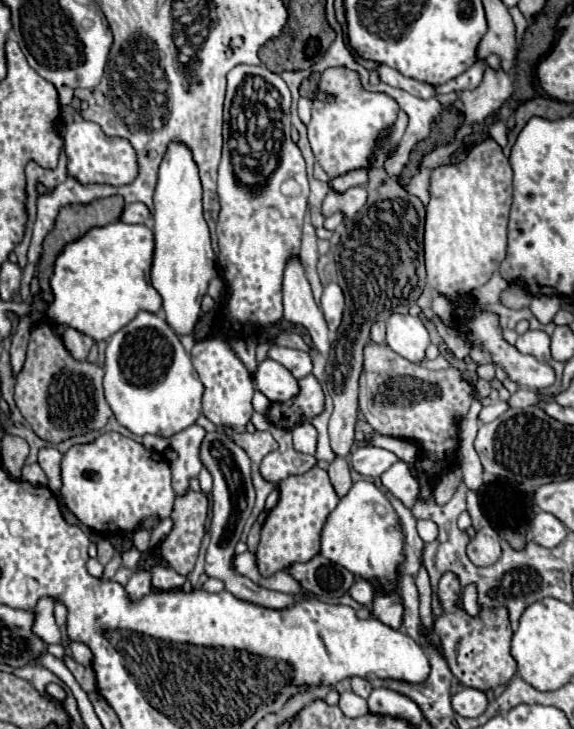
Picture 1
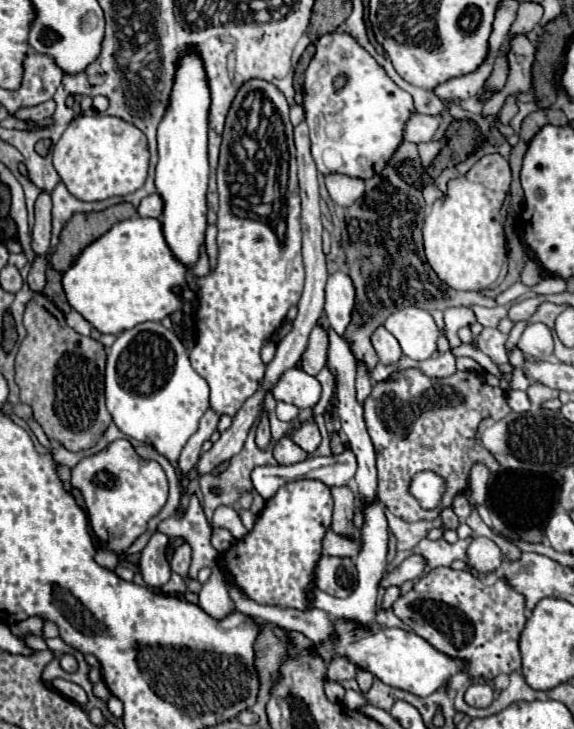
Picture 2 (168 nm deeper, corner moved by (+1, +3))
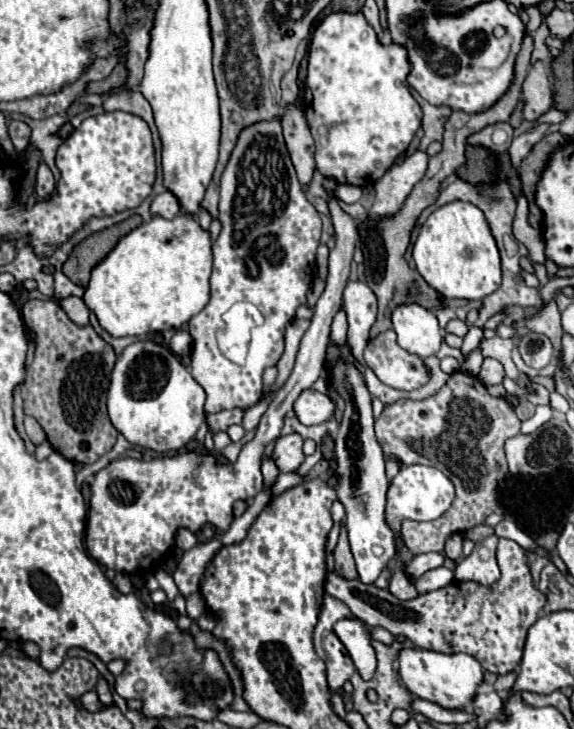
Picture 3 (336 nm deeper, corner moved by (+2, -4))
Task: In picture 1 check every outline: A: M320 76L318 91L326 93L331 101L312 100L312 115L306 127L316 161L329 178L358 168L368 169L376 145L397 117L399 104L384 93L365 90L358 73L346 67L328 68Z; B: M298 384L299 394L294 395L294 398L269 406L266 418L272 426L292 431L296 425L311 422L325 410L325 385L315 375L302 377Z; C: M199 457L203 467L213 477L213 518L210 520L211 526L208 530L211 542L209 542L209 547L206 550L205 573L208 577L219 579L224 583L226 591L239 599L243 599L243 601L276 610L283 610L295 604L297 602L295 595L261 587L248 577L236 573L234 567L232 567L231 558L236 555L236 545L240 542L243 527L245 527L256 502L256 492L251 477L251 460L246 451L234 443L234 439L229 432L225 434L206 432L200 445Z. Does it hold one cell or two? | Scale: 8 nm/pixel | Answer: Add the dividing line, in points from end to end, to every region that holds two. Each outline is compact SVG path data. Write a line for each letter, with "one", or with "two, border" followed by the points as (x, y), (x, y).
A: one
B: one
C: one

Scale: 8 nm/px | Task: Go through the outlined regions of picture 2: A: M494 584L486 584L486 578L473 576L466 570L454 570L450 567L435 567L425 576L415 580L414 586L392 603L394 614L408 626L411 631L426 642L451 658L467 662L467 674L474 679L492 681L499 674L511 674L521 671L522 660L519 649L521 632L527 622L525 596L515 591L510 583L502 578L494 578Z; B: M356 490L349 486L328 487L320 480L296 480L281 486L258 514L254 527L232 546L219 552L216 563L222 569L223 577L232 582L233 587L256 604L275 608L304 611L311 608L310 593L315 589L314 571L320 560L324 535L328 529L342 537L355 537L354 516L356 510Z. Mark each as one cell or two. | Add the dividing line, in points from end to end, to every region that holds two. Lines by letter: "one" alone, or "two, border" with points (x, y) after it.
A: one
B: two, border (331, 487), (332, 508), (331, 528)

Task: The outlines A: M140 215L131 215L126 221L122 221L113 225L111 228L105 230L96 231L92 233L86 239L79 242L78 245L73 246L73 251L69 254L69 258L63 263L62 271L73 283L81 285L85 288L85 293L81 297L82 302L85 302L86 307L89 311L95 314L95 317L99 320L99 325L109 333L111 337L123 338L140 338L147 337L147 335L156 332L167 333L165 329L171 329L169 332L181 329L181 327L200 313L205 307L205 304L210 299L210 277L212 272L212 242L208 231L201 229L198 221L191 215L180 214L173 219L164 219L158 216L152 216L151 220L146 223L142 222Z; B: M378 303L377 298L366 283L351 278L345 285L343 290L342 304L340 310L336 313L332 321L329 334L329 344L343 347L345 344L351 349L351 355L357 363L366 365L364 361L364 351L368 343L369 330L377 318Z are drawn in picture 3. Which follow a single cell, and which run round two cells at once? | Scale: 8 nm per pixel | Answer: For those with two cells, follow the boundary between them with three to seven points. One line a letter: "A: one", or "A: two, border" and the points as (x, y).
A: two, border (142, 224), (127, 232), (89, 272), (89, 278), (85, 287)
B: two, border (340, 310), (345, 316), (346, 343)

